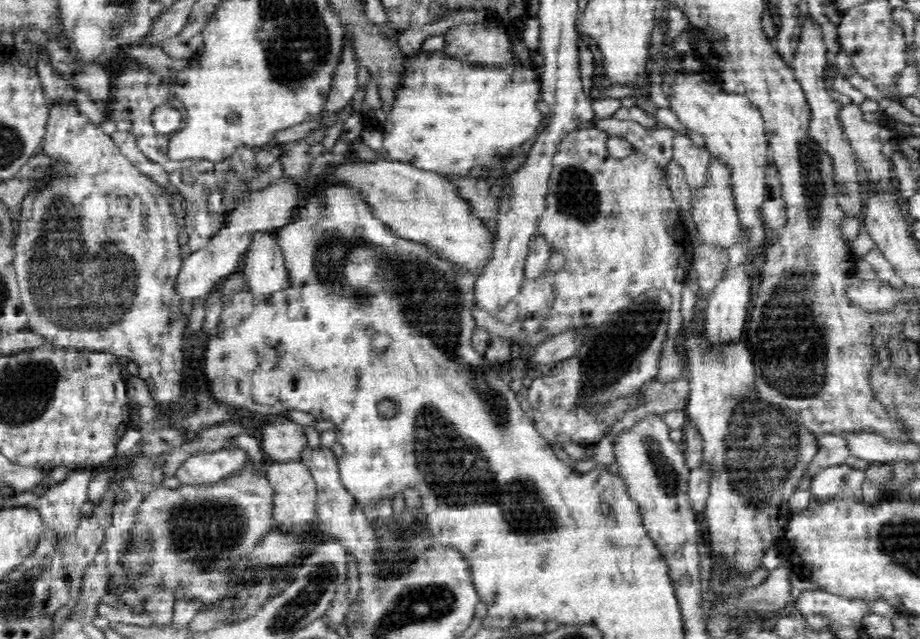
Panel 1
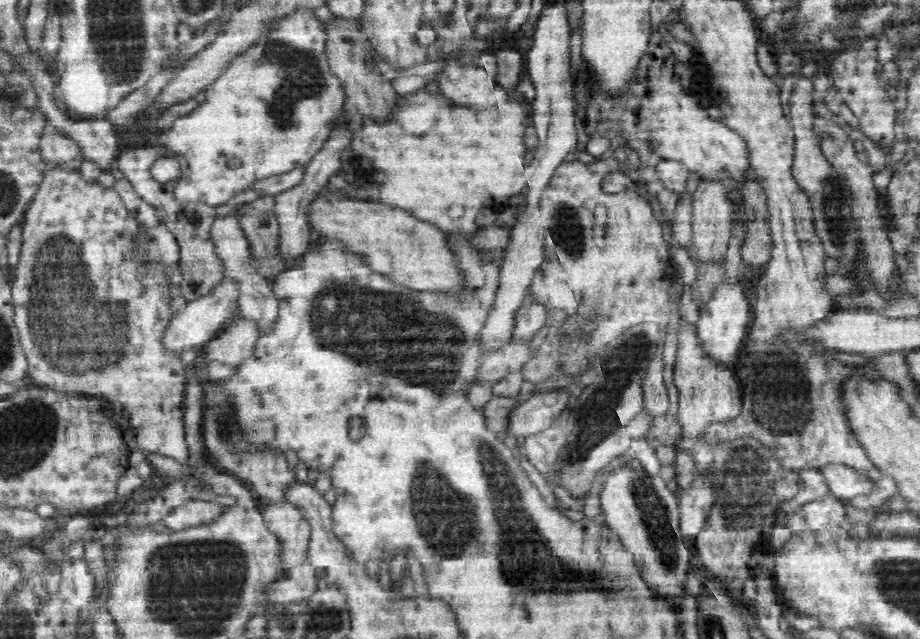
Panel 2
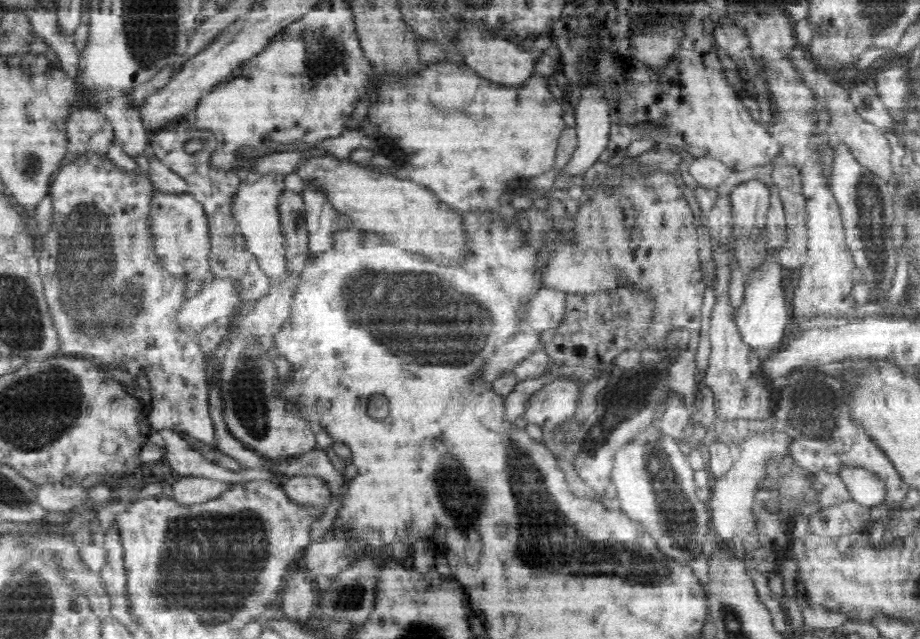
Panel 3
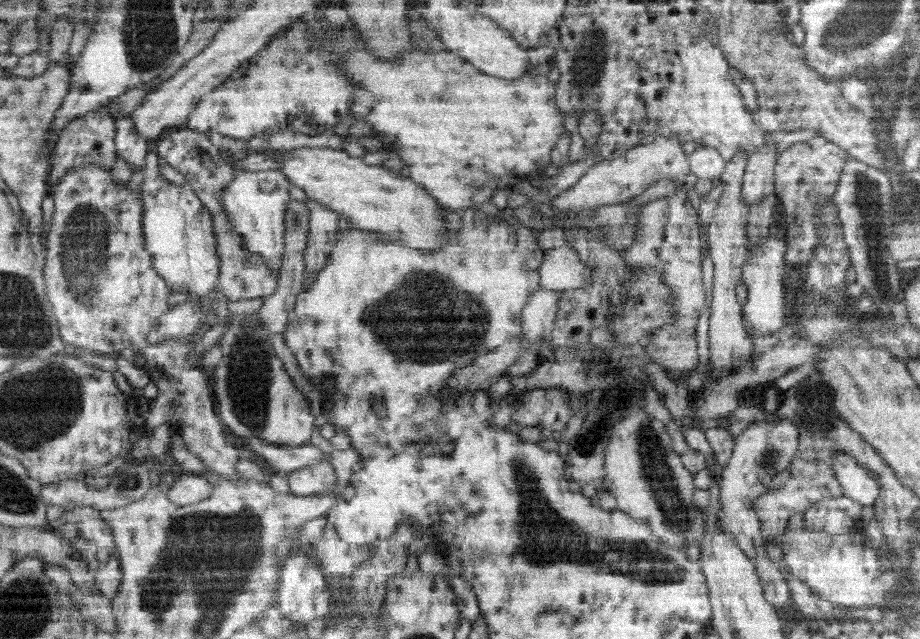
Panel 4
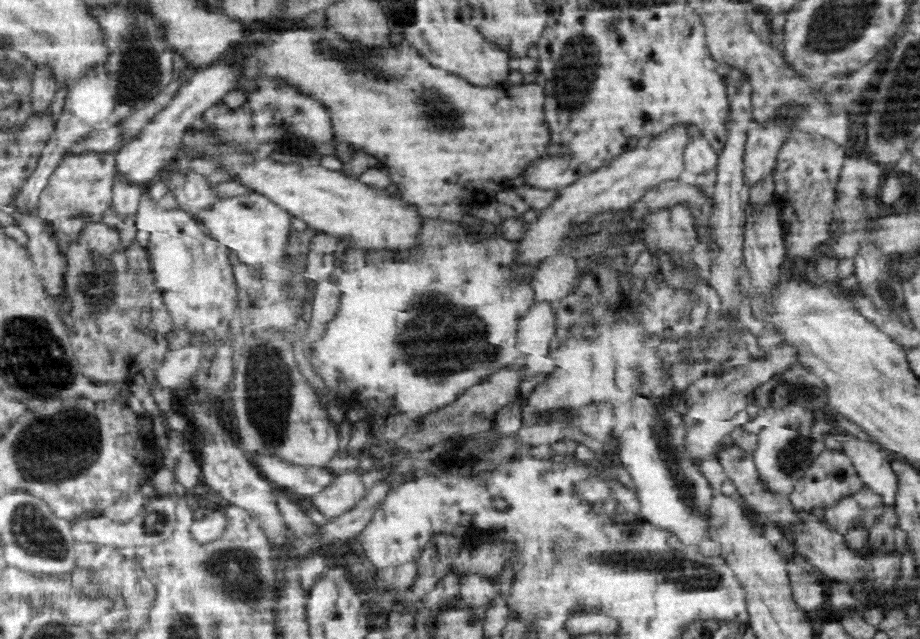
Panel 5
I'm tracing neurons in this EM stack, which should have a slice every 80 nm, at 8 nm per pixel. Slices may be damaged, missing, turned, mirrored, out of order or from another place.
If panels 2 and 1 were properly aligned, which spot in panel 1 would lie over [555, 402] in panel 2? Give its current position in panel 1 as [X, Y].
[558, 349]

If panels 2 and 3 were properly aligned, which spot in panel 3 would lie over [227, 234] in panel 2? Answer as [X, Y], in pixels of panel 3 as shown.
[255, 211]

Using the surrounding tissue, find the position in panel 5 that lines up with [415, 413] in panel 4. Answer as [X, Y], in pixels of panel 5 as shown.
[437, 436]

